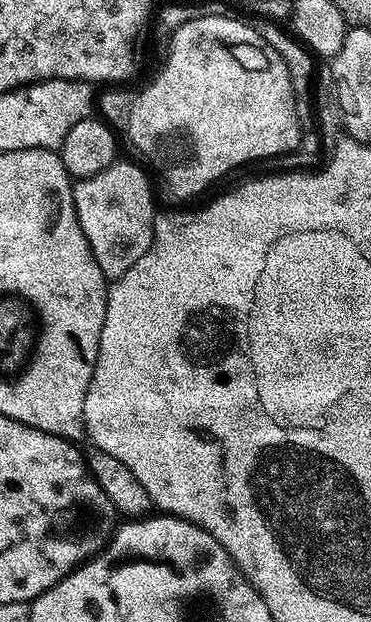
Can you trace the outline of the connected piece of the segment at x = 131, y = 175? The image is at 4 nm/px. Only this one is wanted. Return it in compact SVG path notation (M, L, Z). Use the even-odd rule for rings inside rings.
M116 160L109 168L88 178L78 179L73 186L73 200L81 232L89 240L89 248L109 280L120 278L153 244L155 236L155 198L151 195L151 182L139 166Z

